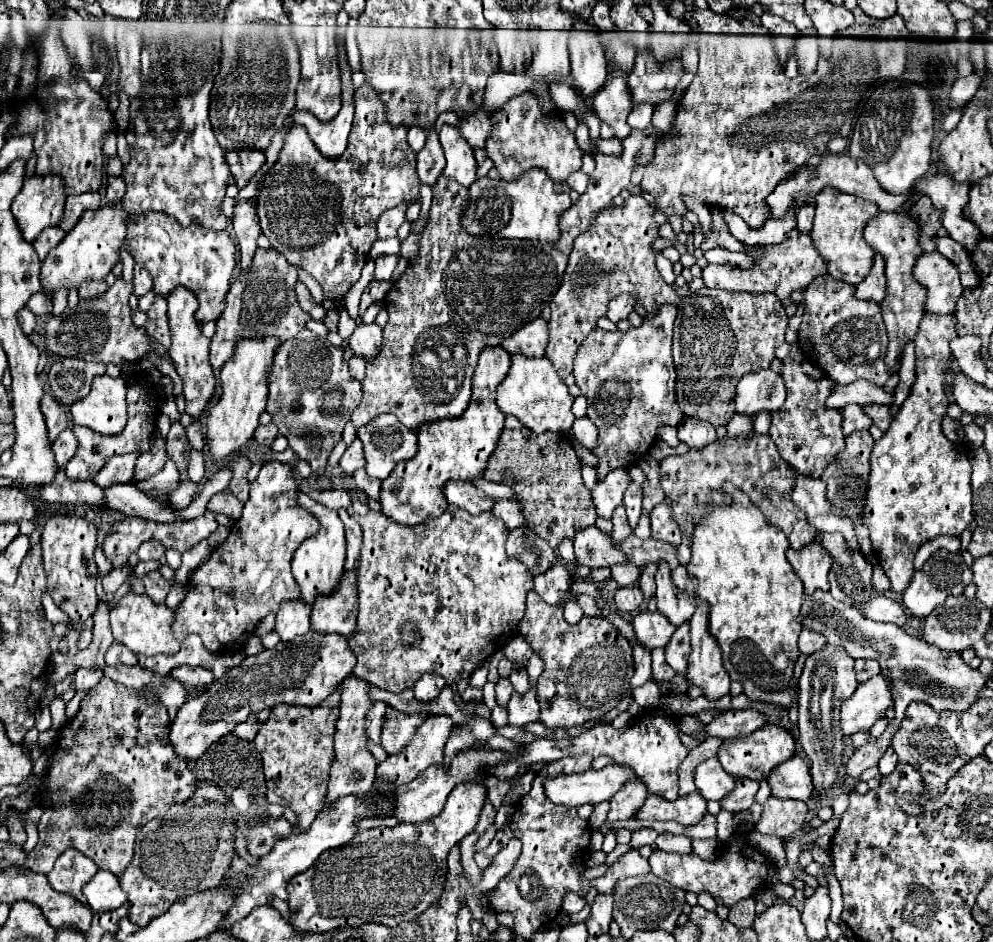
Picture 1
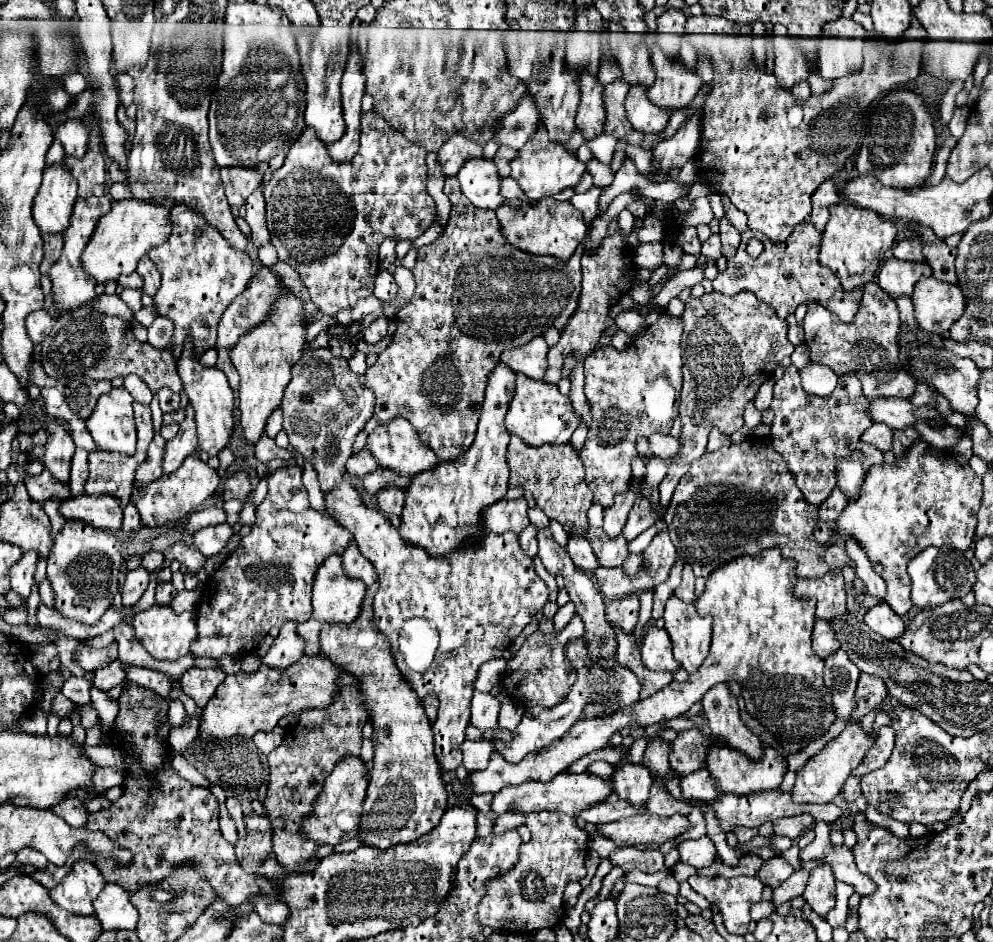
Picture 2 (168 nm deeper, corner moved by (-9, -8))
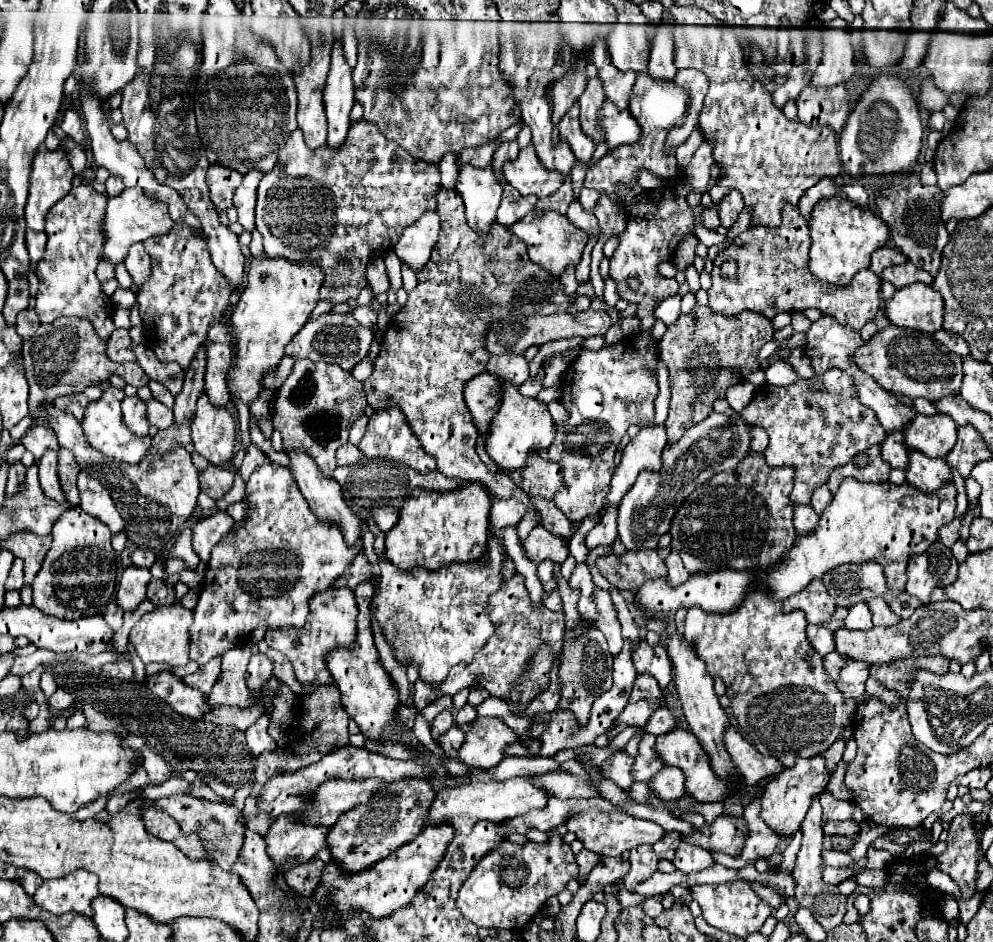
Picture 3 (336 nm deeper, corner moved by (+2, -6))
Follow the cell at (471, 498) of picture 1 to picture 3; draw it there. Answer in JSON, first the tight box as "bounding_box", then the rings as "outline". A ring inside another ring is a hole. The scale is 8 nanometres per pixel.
{"bounding_box":[491,498,527,528],"outline":[[[517,498],[495,500],[491,506],[491,524],[495,528],[517,526],[517,522],[523,518],[525,512],[527,512],[527,506]]]}

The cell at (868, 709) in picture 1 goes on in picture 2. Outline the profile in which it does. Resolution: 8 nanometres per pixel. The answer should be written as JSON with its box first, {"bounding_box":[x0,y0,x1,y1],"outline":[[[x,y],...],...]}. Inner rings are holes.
{"bounding_box":[792,720,876,804],"outline":[[[850,720],[840,736],[830,740],[816,756],[812,756],[806,766],[798,772],[796,784],[792,788],[792,798],[800,804],[804,802],[830,802],[844,786],[850,772],[862,762],[866,752],[876,744],[876,732],[866,732],[860,720]]]}

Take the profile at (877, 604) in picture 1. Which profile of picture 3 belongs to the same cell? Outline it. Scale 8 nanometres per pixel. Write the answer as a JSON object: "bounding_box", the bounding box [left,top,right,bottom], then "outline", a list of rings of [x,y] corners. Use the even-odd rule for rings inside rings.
{"bounding_box":[843,602,873,630],"outline":[[[859,602],[857,606],[853,606],[843,622],[845,622],[845,628],[849,628],[849,630],[869,630],[869,628],[873,628],[871,612],[869,612],[869,606],[865,602]]]}

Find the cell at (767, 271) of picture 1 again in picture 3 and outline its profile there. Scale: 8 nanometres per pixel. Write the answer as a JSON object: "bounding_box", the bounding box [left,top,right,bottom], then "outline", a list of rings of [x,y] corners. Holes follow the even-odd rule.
{"bounding_box":[709,204,881,330],"outline":[[[785,204],[781,208],[781,224],[777,228],[769,226],[751,226],[741,232],[733,244],[721,252],[713,262],[713,286],[709,288],[709,306],[717,314],[729,318],[739,316],[745,310],[753,310],[773,320],[779,312],[803,312],[805,308],[819,308],[823,314],[837,318],[841,324],[849,324],[853,330],[861,330],[867,322],[875,320],[875,314],[881,306],[881,282],[871,270],[861,270],[855,274],[849,286],[831,286],[815,278],[809,272],[809,228],[807,220],[801,216],[797,206]],[[725,260],[737,262],[735,280],[721,278],[721,264]]]}

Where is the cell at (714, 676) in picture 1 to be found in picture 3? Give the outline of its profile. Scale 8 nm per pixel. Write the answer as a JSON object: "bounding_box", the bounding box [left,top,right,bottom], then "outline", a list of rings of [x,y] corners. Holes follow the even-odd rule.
{"bounding_box":[725,728,783,786],"outline":[[[735,728],[725,732],[725,746],[729,746],[729,754],[733,754],[733,762],[737,762],[737,768],[749,786],[763,786],[767,778],[783,772],[783,764],[777,758],[761,756]]]}

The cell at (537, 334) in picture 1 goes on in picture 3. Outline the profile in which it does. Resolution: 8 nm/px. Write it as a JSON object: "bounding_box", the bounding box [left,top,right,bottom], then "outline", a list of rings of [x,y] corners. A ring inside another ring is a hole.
{"bounding_box":[487,354,529,384],"outline":[[[503,354],[501,358],[489,358],[487,362],[487,372],[507,378],[513,384],[523,384],[529,378],[529,364],[525,356],[515,356],[515,354]]]}

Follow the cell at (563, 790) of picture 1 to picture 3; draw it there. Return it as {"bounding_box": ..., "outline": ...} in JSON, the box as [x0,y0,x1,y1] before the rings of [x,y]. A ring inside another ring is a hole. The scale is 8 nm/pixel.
{"bounding_box":[425,776,549,834],"outline":[[[529,776],[511,778],[507,782],[471,782],[453,786],[449,790],[441,790],[441,794],[435,796],[435,800],[429,806],[429,822],[425,826],[439,826],[449,824],[455,832],[469,834],[471,828],[481,822],[503,822],[507,818],[521,816],[533,808],[543,808],[549,800],[549,794],[543,790],[537,790],[533,782],[529,782]]]}

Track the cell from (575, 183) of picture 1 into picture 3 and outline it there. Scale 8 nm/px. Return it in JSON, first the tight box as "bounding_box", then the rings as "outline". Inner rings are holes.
{"bounding_box":[497,184,537,228],"outline":[[[509,184],[503,188],[503,200],[501,200],[501,206],[497,210],[497,222],[503,226],[503,228],[511,228],[515,222],[523,220],[535,206],[537,198],[533,196],[519,196],[517,190],[513,190]]]}

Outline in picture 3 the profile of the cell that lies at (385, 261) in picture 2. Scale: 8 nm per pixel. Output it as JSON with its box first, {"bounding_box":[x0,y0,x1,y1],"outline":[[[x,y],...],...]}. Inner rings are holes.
{"bounding_box":[367,258,389,294],"outline":[[[373,258],[367,266],[367,282],[371,284],[373,288],[373,294],[381,294],[381,292],[387,292],[387,286],[389,286],[389,278],[387,278],[387,272],[385,272],[385,266],[383,266],[383,258]]]}

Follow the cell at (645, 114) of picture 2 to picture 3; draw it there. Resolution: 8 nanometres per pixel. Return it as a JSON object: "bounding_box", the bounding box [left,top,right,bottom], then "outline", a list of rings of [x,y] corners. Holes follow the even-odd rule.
{"bounding_box":[599,102,641,150],"outline":[[[605,102],[599,110],[599,124],[603,130],[603,142],[609,150],[615,150],[623,144],[635,144],[641,136],[641,126],[637,126],[637,122],[629,118],[629,112],[613,110],[609,102]]]}

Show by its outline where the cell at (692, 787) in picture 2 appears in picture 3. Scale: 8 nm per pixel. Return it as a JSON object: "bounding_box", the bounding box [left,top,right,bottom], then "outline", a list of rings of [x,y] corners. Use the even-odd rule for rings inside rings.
{"bounding_box":[649,768,685,800],"outline":[[[661,768],[649,782],[649,792],[655,794],[659,800],[677,800],[685,794],[685,776],[677,768]]]}

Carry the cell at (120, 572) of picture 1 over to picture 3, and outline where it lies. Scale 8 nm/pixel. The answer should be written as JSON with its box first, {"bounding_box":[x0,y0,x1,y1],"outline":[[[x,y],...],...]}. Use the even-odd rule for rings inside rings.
{"bounding_box":[117,566,151,610],"outline":[[[129,566],[123,572],[117,586],[117,604],[123,610],[135,610],[145,600],[149,580],[151,580],[151,572],[147,568]]]}

